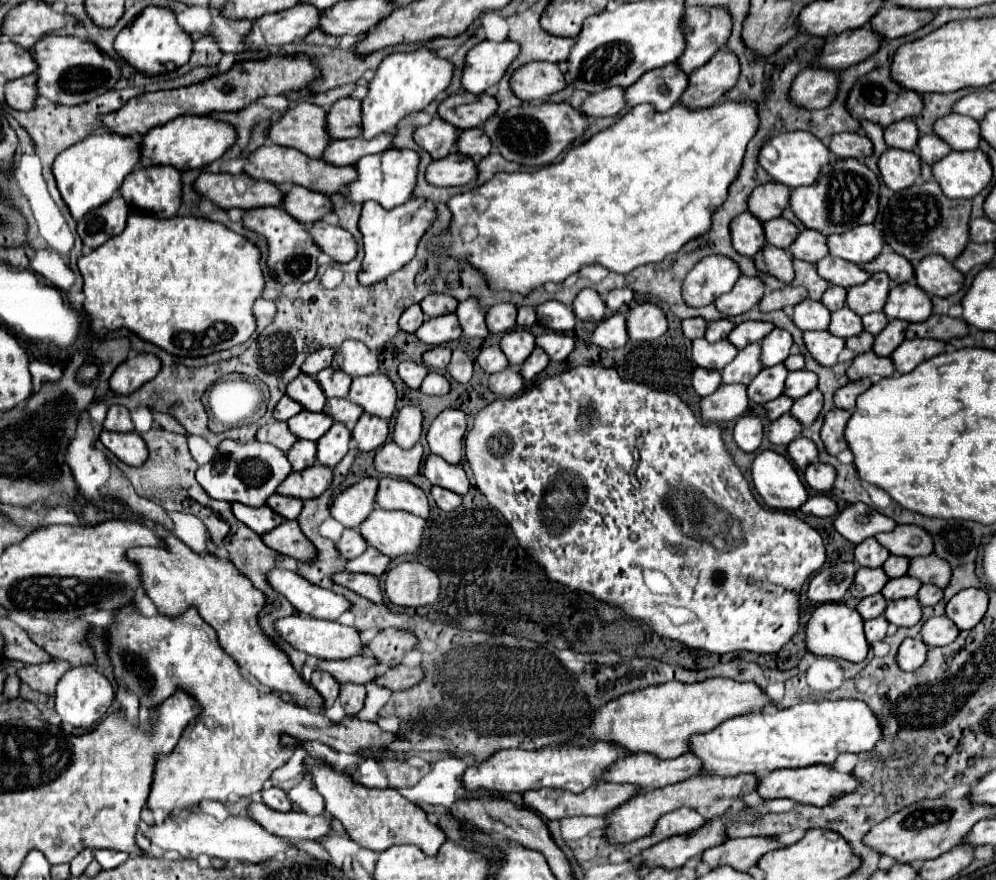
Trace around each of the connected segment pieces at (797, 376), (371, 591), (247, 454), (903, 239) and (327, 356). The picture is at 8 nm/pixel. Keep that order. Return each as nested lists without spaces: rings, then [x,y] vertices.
[[[794,371],[786,377],[786,387],[784,387],[784,395],[798,399],[802,395],[808,395],[812,389],[816,389],[818,385],[818,377],[812,371]]]
[[[340,571],[336,575],[332,575],[332,581],[348,587],[350,591],[358,593],[360,597],[372,601],[372,603],[382,603],[382,591],[380,591],[380,583],[376,577],[372,575],[364,575],[364,573],[348,573],[348,571]]]
[[[226,439],[220,443],[214,459],[196,471],[196,479],[204,487],[204,491],[214,499],[262,507],[266,499],[276,491],[276,487],[290,475],[290,471],[292,467],[286,455],[280,453],[276,447],[256,441],[242,445],[238,441]]]
[[[918,183],[890,197],[882,211],[882,233],[884,241],[894,249],[894,253],[906,257],[916,265],[926,255],[942,255],[954,261],[968,243],[968,221],[970,221],[970,201],[968,199],[948,199],[936,183]]]
[[[324,347],[324,349],[320,349],[320,351],[314,351],[314,353],[308,355],[306,361],[302,363],[302,373],[314,377],[318,371],[330,367],[332,355],[334,355],[334,351],[332,351],[330,347]]]

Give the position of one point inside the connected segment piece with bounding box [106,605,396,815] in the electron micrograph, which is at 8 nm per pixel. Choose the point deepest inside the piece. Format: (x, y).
(235, 746)

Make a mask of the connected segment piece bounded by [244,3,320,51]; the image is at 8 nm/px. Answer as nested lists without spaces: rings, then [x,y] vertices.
[[[296,3],[294,7],[264,15],[254,21],[250,33],[244,37],[246,51],[260,51],[268,45],[286,45],[302,39],[312,29],[316,29],[316,19],[320,17],[316,7]]]

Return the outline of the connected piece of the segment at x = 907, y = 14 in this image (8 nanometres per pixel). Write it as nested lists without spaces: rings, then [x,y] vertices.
[[[884,3],[882,9],[870,19],[870,27],[882,39],[896,39],[924,27],[932,17],[932,11],[908,11],[904,7],[892,7],[892,3]]]

